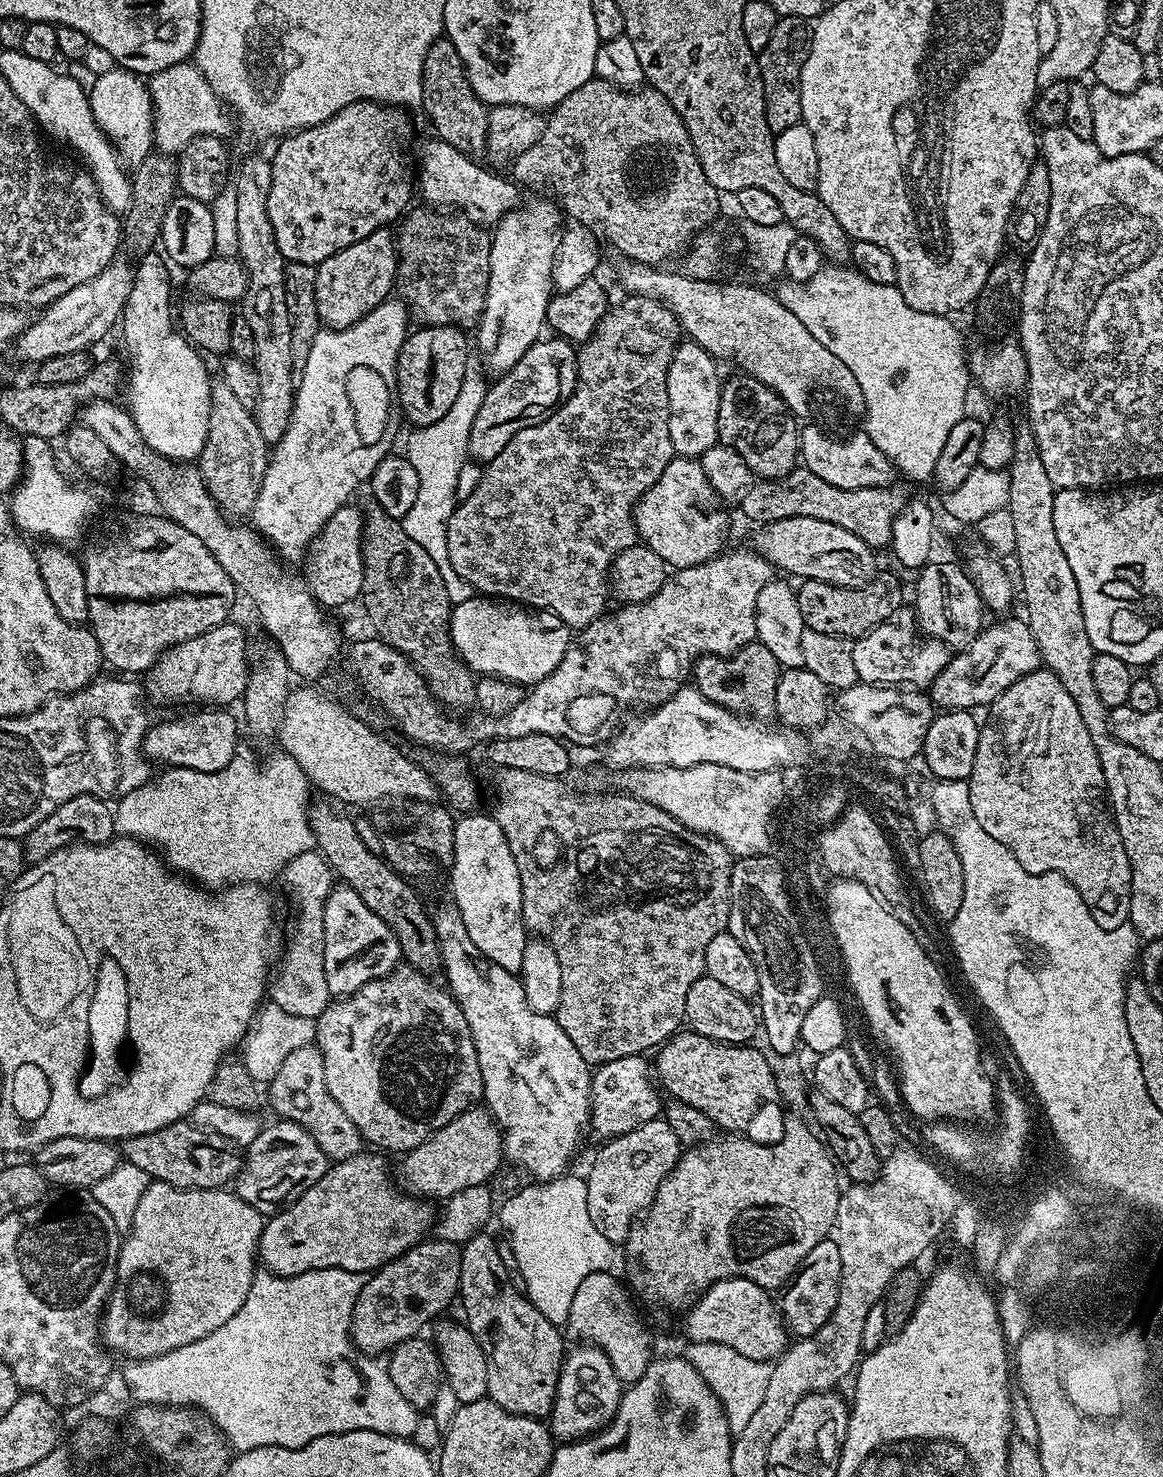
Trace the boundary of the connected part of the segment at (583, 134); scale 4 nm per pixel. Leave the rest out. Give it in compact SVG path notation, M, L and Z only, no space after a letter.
M593 78L586 81L578 90L574 90L574 94L570 94L564 99L555 109L554 115L556 115L557 122L560 123L560 144L552 144L547 148L547 143L541 142L534 145L529 152L524 152L521 156L517 156L510 164L510 168L512 168L512 172L510 171L511 179L525 189L527 189L526 187L544 188L547 184L552 184L552 192L554 194L552 196L556 204L562 209L563 215L569 221L585 226L600 224L605 238L624 255L624 258L632 262L651 266L663 265L665 263L663 260L668 260L671 256L678 255L719 214L720 200L722 200L721 193L717 192L716 187L706 178L706 174L702 170L702 162L690 142L690 134L686 130L678 110L674 110L674 106L670 106L670 102L656 88L644 86L639 90L629 90L614 86L605 80Z

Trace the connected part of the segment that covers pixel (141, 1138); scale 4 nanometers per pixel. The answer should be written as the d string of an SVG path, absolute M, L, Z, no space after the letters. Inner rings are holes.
M179 1120L162 1130L138 1134L123 1141L122 1156L138 1170L146 1170L152 1180L161 1180L175 1188L223 1188L240 1173L242 1152L232 1140L209 1132L188 1120Z

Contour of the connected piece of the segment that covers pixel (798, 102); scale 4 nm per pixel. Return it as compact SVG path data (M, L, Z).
M781 16L774 26L774 38L758 54L760 77L764 87L764 105L766 106L766 126L773 134L790 130L790 126L802 121L802 94L800 93L800 75L804 65L804 56L808 52L810 39L809 21L801 16Z

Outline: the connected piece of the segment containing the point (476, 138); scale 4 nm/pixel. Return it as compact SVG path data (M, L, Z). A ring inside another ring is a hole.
M447 38L435 40L426 50L422 66L422 111L428 115L432 128L439 139L450 146L469 154L483 153L488 143L489 105L474 94L468 81L468 72L464 68L458 50Z

